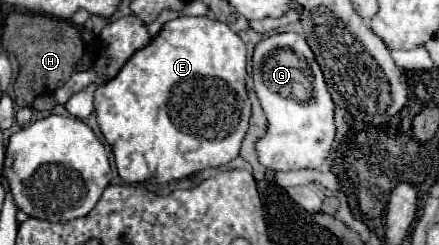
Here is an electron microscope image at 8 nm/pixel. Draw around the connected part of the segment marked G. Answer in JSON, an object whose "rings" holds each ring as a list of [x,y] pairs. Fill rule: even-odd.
{"rings":[[[283,32],[261,40],[253,54],[253,80],[269,122],[267,134],[257,142],[259,162],[275,172],[319,168],[329,156],[335,138],[335,106],[307,40],[295,32]]]}

